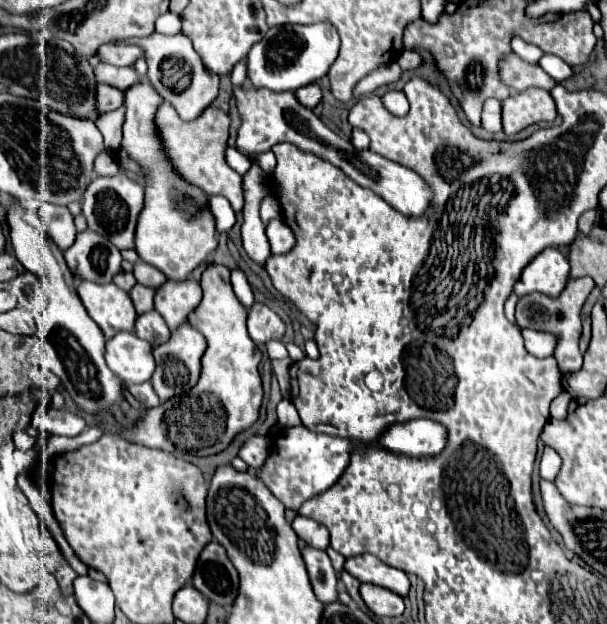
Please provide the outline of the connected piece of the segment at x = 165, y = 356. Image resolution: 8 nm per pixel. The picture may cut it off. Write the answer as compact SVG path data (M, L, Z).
M184 323L178 331L172 333L170 341L154 349L154 359L156 359L156 371L152 375L152 387L156 395L160 397L160 403L190 391L198 377L200 377L200 357L206 351L206 339L190 327L190 323Z

